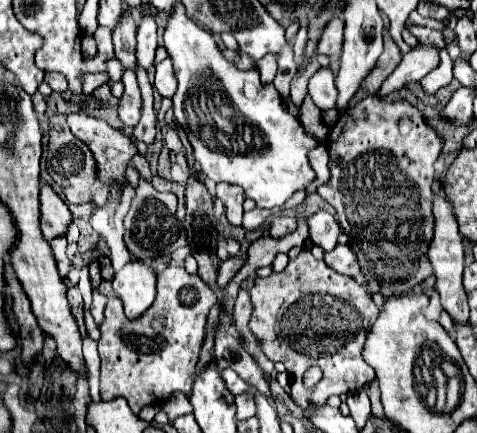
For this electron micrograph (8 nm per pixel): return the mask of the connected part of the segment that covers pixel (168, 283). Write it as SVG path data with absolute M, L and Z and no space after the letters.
M167 266L165 270L157 272L157 298L149 312L141 316L141 320L125 320L121 312L121 300L111 298L105 308L105 320L99 326L101 340L99 340L99 356L101 356L101 400L113 400L123 396L129 408L139 414L141 408L149 404L157 404L165 400L171 392L181 390L189 394L193 386L193 372L199 360L199 350L205 338L205 322L207 314L217 302L217 294L201 280L199 274L189 274L181 266Z

